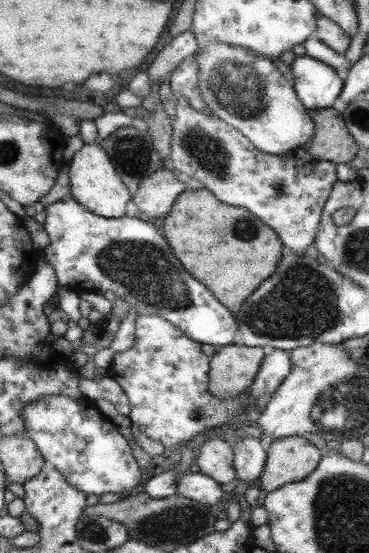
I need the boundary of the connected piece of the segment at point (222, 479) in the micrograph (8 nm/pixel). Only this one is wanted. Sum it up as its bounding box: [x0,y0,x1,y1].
[197,437,236,483]

